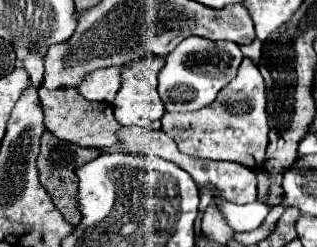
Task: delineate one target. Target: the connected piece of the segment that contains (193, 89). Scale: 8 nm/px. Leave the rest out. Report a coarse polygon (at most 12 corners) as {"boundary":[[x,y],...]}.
{"boundary":[[184,39],[160,71],[168,113],[210,105],[238,73],[236,43]]}

